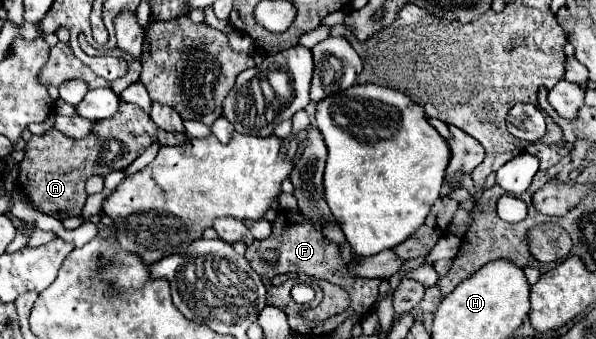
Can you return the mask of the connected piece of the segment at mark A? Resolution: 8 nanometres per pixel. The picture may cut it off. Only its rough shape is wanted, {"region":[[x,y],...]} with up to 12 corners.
{"region":[[136,104],[82,138],[32,136],[18,190],[58,220],[80,216],[94,174],[146,146],[186,142]]}

